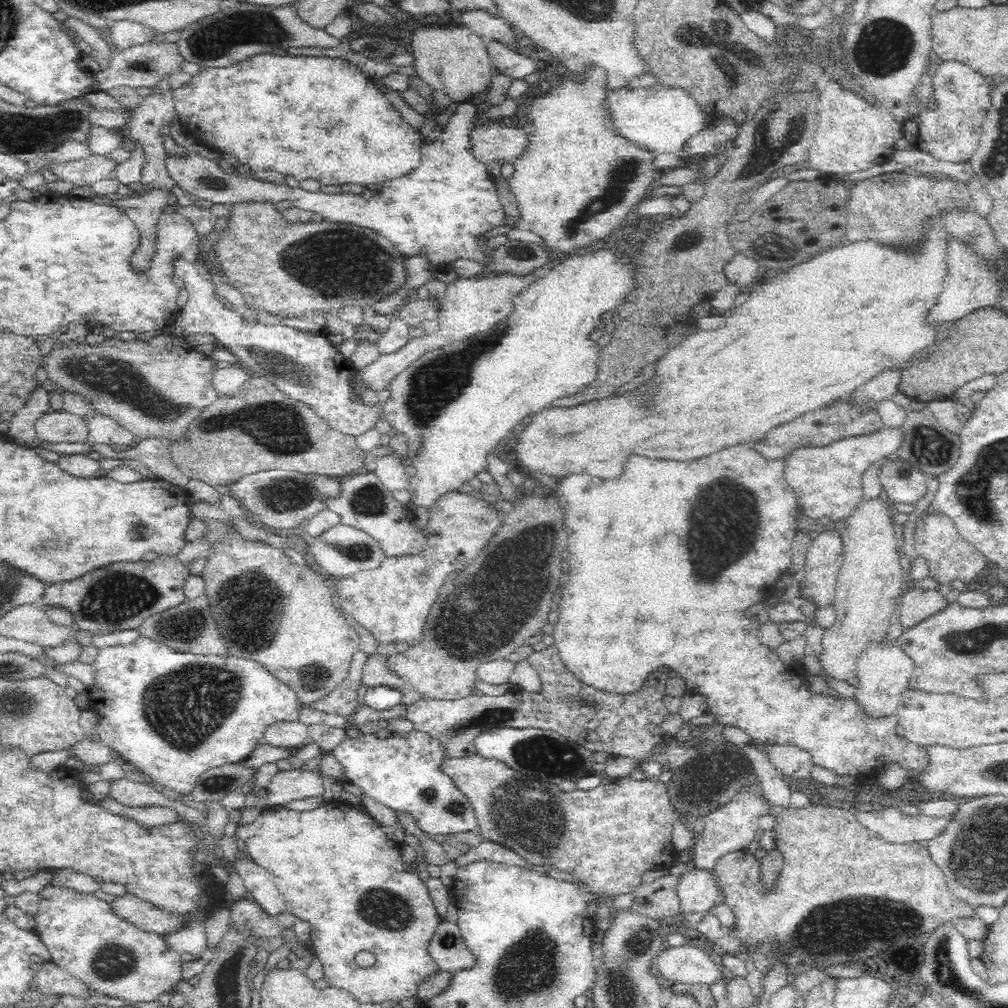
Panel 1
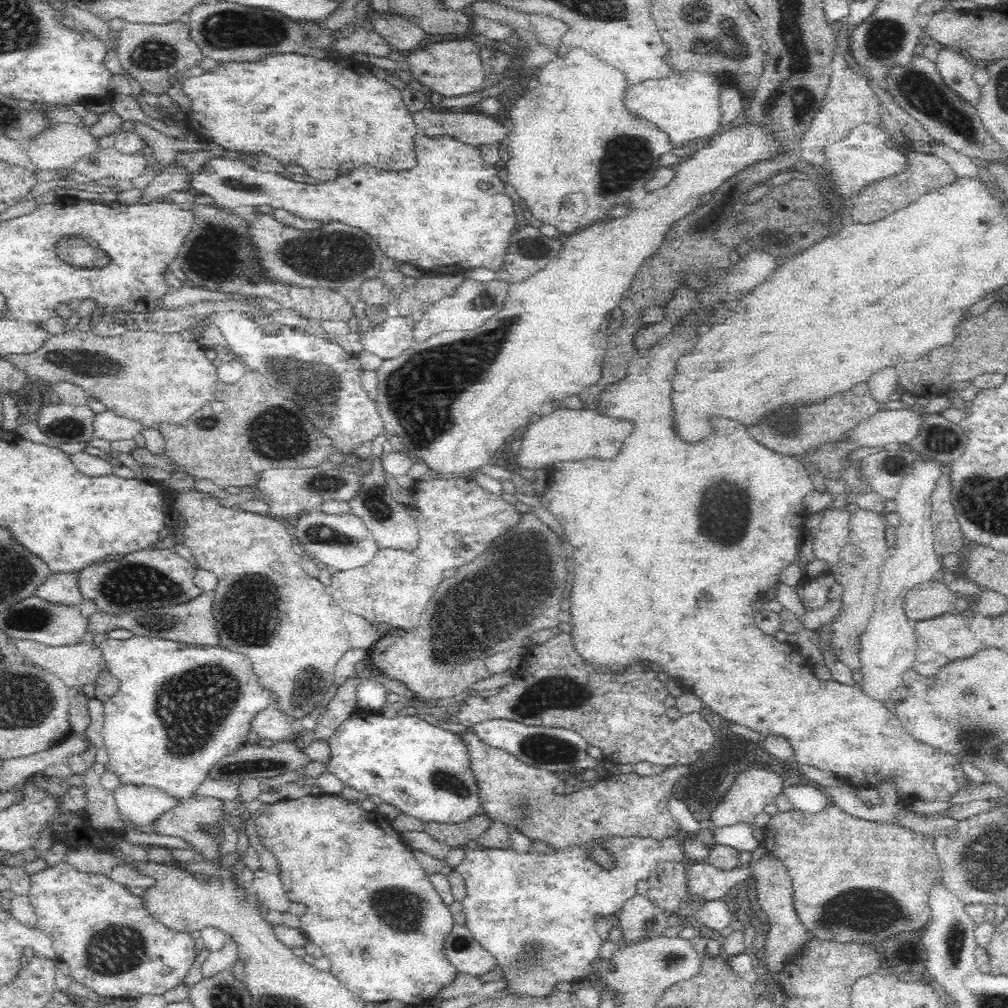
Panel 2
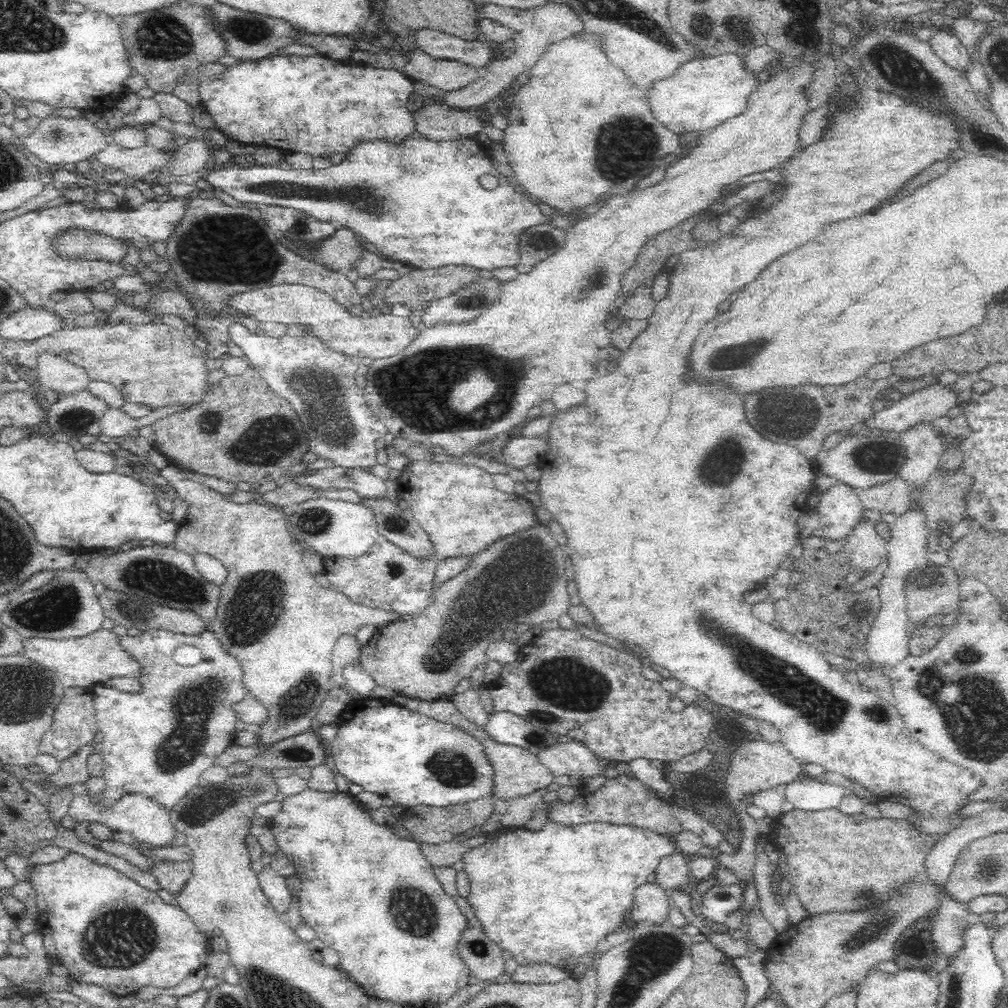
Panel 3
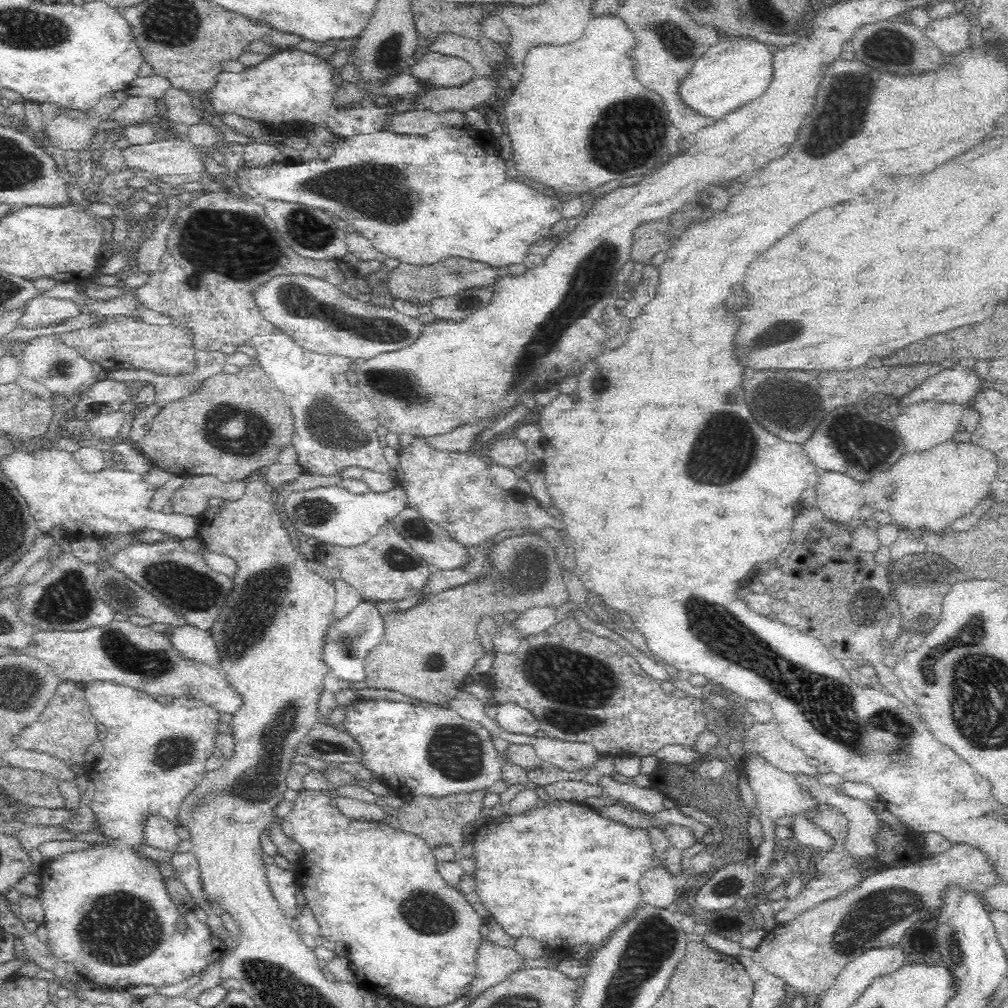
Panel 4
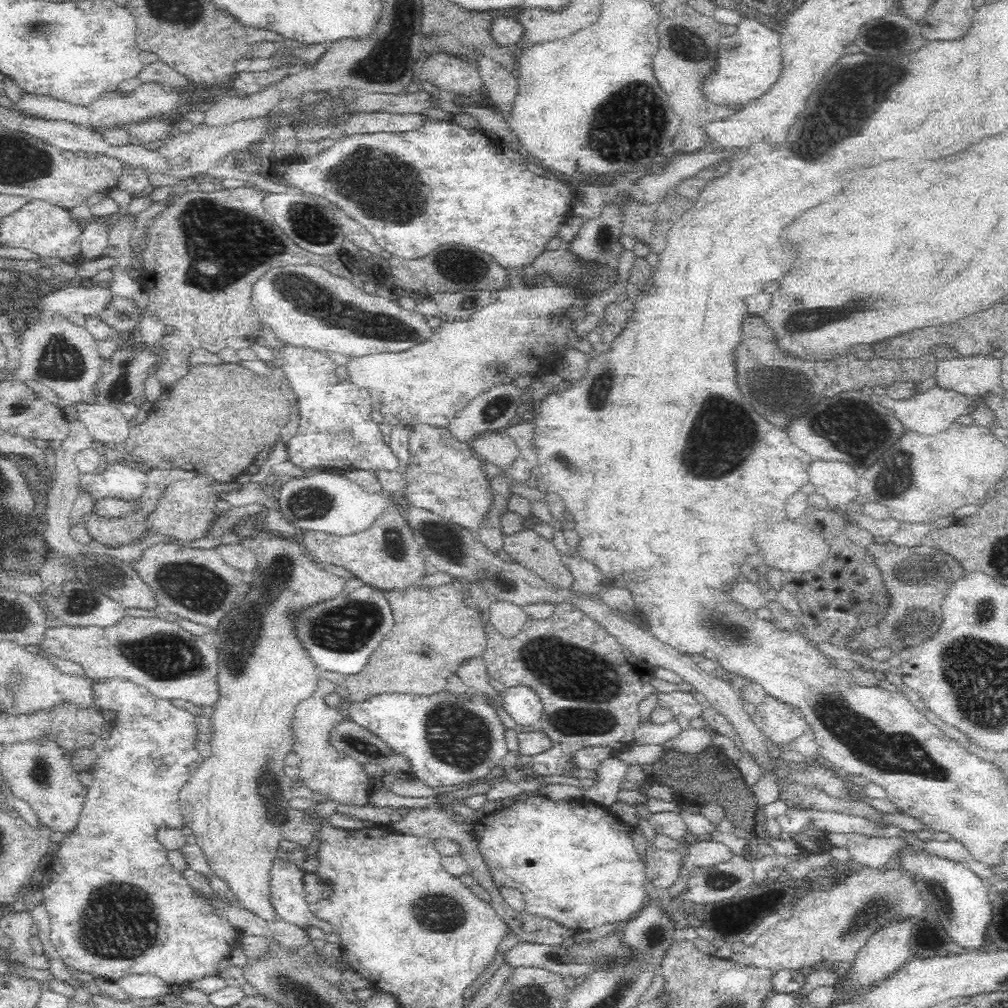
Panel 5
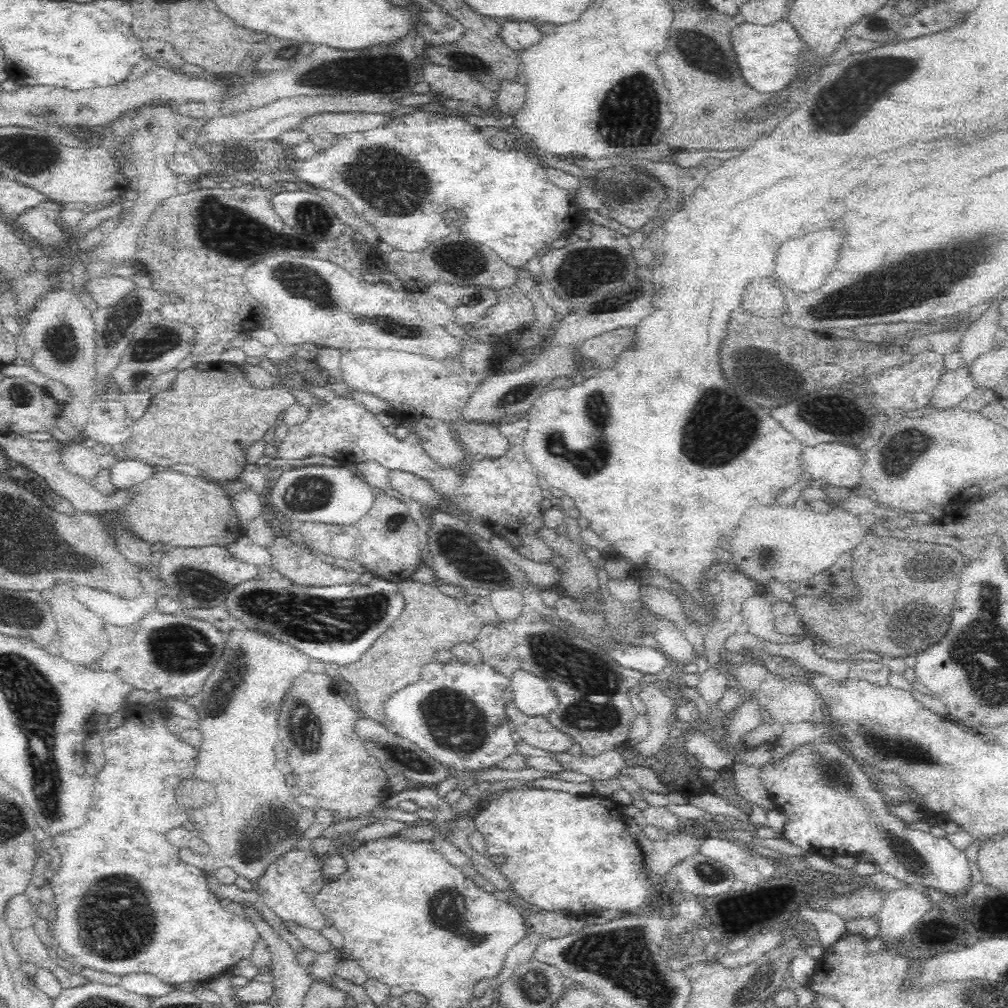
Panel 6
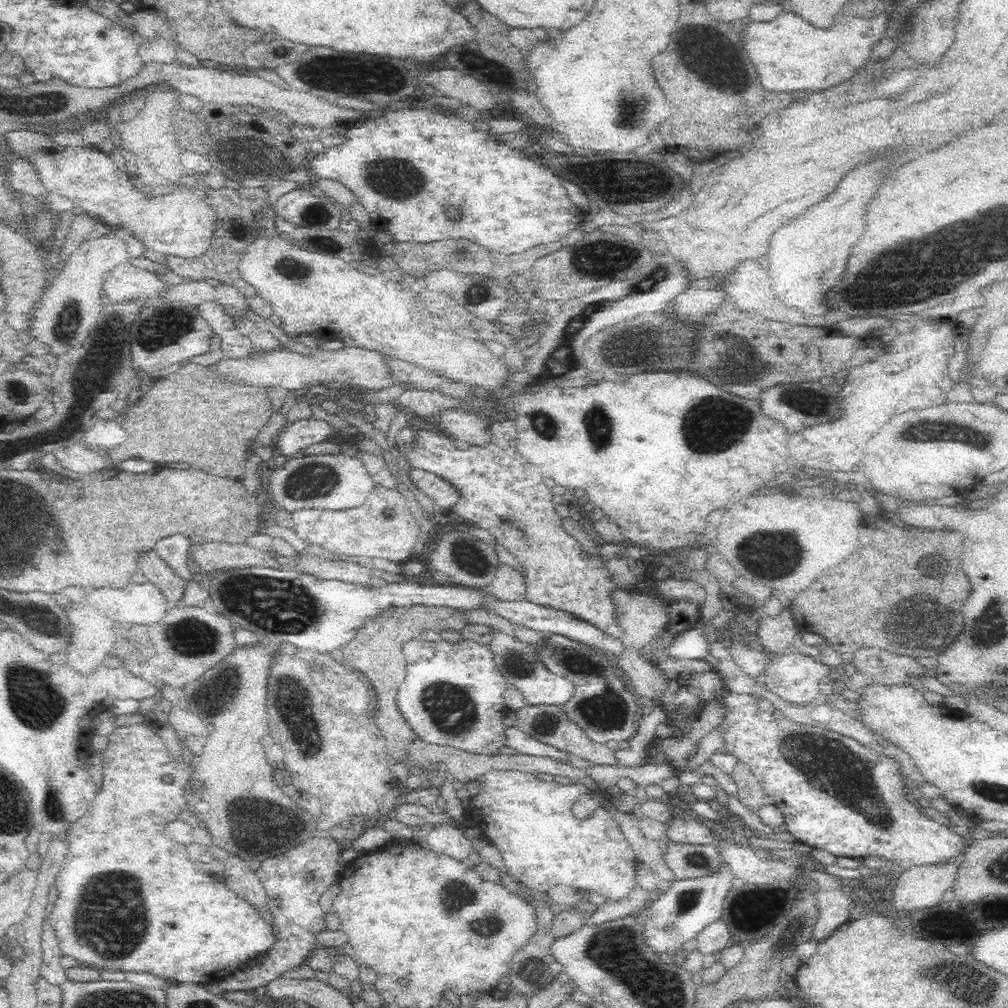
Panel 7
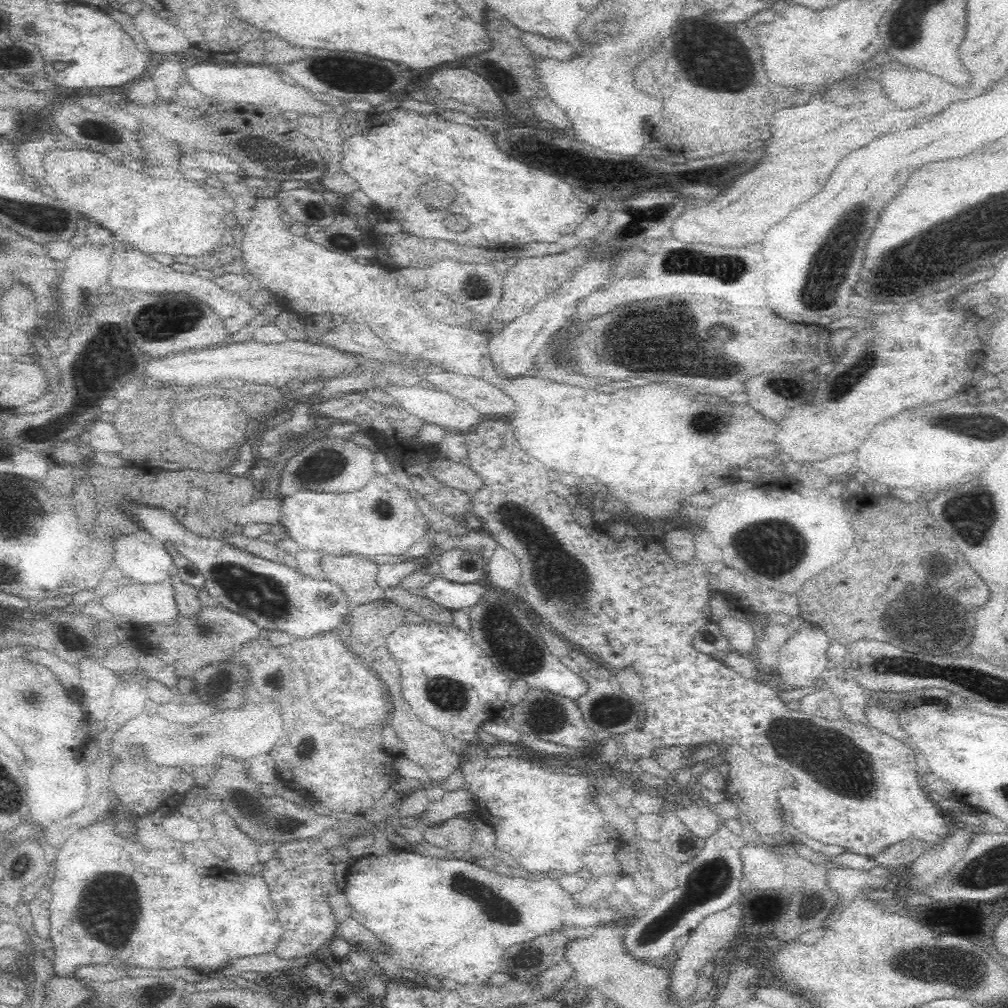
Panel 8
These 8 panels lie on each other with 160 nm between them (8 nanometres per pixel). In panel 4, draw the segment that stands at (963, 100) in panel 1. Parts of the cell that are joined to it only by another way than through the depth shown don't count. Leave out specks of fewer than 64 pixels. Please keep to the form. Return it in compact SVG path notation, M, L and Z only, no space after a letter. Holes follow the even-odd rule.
M955 11L950 16L931 20L924 32L941 52L957 53L969 45L971 27L966 12Z

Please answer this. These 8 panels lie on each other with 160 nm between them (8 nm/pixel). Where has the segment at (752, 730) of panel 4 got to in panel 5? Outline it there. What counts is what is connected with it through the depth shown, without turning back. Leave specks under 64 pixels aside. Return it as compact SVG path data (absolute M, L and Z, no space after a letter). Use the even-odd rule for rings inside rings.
M766 695L756 707L753 722L771 744L790 744L796 738L811 731L804 713L798 705L780 701L778 697Z

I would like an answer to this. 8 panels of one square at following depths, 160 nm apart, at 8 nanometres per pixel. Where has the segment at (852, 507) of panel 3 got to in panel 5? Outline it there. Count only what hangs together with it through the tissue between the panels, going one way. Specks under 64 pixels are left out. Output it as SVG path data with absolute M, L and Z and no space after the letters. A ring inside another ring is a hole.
M814 459L808 466L809 483L814 485L816 494L828 500L829 508L841 511L844 514L851 502L859 499L857 490L858 475L855 469L846 462L828 462Z

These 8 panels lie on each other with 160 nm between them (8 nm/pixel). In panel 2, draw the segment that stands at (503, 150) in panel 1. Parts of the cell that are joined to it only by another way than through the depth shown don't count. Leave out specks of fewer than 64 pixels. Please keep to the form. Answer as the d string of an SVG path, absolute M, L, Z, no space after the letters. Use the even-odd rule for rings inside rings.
M429 106L412 116L418 135L430 138L448 136L475 147L506 142L509 132L509 124L498 123L483 113L434 109Z

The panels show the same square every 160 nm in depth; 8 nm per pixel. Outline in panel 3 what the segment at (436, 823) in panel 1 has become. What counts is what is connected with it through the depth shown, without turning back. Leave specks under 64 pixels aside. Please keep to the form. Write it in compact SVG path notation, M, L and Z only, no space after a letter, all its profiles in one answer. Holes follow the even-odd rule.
M370 696L352 700L338 717L336 726L339 730L330 743L330 763L335 771L346 777L350 783L362 786L363 790L388 797L403 807L469 803L472 799L492 793L494 766L486 752L486 745L478 737L454 724L447 724Z

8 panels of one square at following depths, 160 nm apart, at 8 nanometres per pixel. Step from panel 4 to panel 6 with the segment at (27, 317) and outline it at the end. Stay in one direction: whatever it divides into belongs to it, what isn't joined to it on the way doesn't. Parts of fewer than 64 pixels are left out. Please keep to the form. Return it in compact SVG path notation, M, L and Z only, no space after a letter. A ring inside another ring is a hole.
M104 274L85 282L84 290L96 302L99 309L115 305L136 290L136 282L128 277Z

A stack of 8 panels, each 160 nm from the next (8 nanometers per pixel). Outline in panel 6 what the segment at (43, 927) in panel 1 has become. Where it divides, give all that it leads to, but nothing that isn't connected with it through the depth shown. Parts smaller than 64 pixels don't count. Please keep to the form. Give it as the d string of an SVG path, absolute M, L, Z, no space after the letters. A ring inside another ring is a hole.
M160 704L156 708L148 710L148 705L134 705L134 708L124 712L132 712L134 716L128 718L128 724L122 726L120 730L112 730L110 734L100 734L102 744L104 744L104 754L106 754L106 766L104 770L96 776L96 784L94 784L94 796L92 796L92 808L88 810L88 818L80 828L67 830L57 834L53 838L53 851L58 858L58 867L56 874L50 879L50 886L54 893L54 902L56 904L57 917L54 922L54 933L61 950L65 954L65 960L71 959L76 967L85 972L106 972L114 974L118 977L124 977L126 974L134 972L145 972L155 974L162 982L168 985L186 984L186 982L197 982L205 984L222 975L230 966L236 966L240 960L249 960L254 953L256 944L261 940L261 936L257 932L255 925L244 918L238 916L236 912L230 912L226 908L220 906L220 898L210 892L208 879L204 876L204 872L200 872L196 866L190 866L182 862L182 858L178 855L178 848L172 846L166 840L166 832L174 826L182 826L188 818L180 816L178 804L176 804L176 786L180 784L180 780L189 777L196 768L196 750L194 747L186 743L179 736L174 736L166 729L165 706Z

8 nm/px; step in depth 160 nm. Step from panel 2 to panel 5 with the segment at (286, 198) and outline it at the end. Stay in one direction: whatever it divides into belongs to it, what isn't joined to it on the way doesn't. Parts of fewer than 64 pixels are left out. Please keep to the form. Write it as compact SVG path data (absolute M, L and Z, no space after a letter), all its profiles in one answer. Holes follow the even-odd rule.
M452 118L425 120L412 132L344 136L330 150L306 162L276 164L269 173L276 178L280 176L280 182L287 186L293 186L290 190L300 189L303 194L342 208L368 229L383 251L396 257L425 257L430 250L440 248L440 244L462 242L488 252L505 269L515 268L519 272L545 251L552 238L559 236L562 223L572 216L570 204L574 201L574 190L568 182L552 174L532 174L506 154L496 152L485 132L466 129Z

